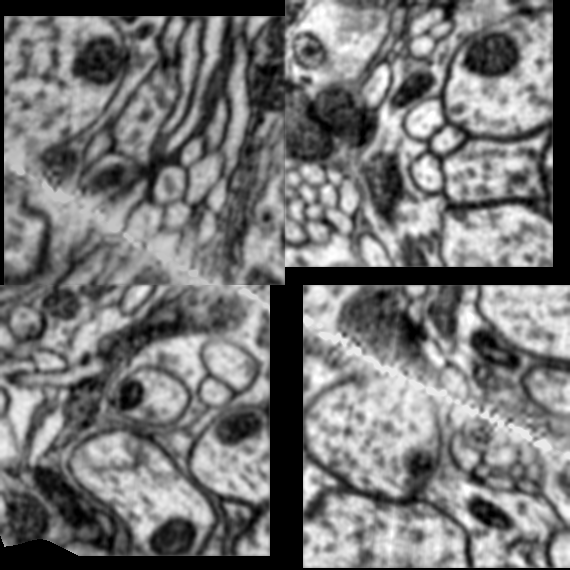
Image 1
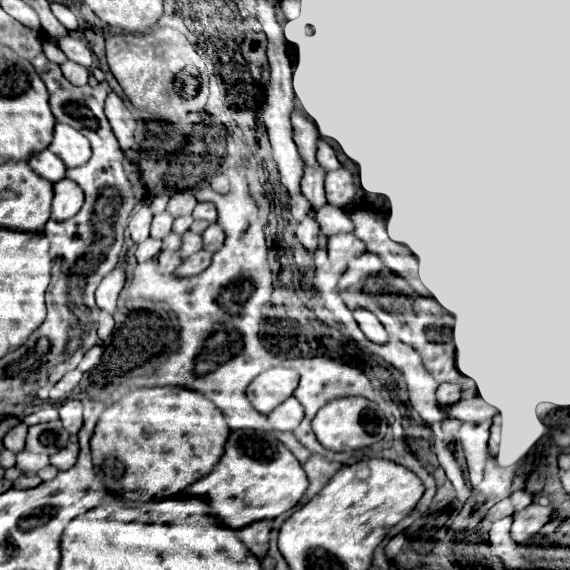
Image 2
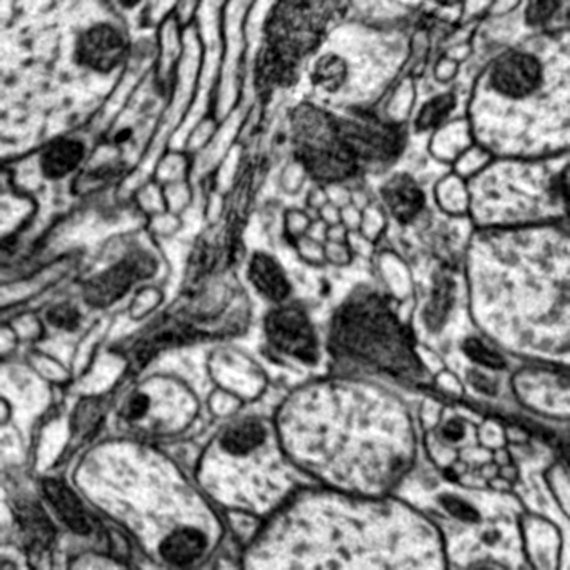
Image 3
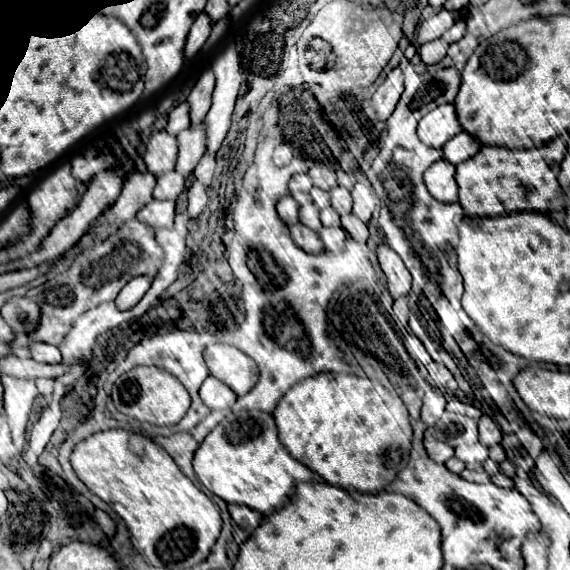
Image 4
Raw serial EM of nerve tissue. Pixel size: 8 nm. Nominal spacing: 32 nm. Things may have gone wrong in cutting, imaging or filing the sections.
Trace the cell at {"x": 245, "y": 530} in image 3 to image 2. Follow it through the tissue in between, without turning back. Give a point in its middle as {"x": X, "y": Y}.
{"x": 254, "y": 537}

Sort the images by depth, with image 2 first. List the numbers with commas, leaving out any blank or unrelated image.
2, 4, 1, 3

